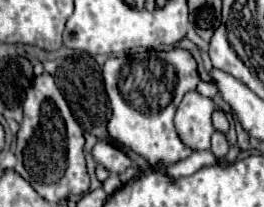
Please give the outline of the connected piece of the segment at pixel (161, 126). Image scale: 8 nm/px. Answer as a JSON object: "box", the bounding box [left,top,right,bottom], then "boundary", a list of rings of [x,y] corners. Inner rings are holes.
{"box":[103,49,201,183],"boundary":[[[187,49],[171,51],[143,51],[127,53],[123,57],[109,57],[103,65],[105,91],[111,103],[111,119],[107,123],[109,135],[147,159],[147,167],[129,167],[119,175],[121,183],[131,183],[141,175],[153,173],[157,165],[169,167],[191,155],[191,149],[179,139],[173,127],[173,115],[187,91],[193,91],[201,81],[197,61]]]}

